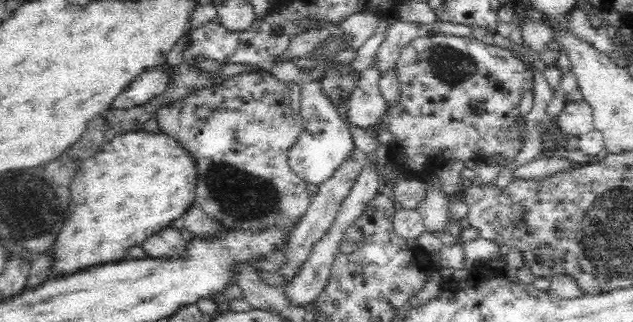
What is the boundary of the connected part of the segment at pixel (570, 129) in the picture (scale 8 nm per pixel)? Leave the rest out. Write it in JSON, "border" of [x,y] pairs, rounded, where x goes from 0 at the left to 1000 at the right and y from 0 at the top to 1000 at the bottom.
{"border":[[[921,307],[916,317],[897,317],[888,345],[874,363],[872,382],[878,385],[885,416],[915,429],[940,401],[937,388],[937,339]]]}

